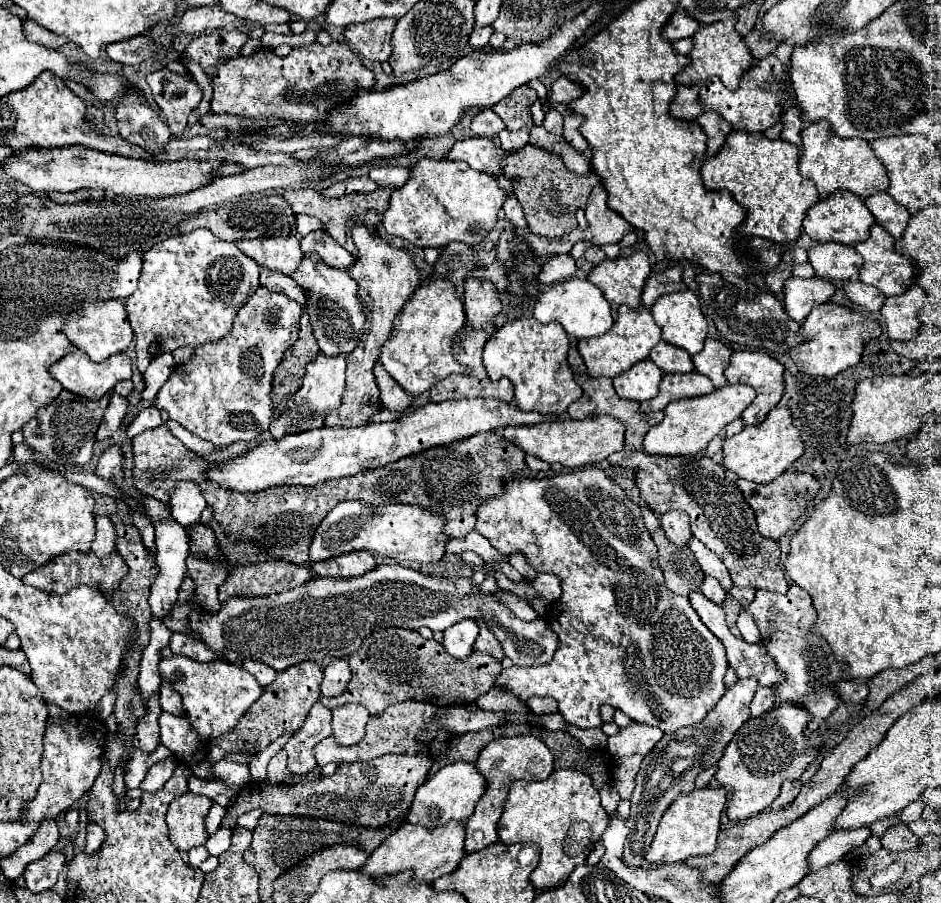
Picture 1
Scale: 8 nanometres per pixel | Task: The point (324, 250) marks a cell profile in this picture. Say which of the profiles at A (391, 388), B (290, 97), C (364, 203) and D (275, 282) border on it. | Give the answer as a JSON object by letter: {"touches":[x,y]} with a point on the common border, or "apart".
{"A":"apart","B":"apart","C":{"touches":[339,243]},"D":"apart"}

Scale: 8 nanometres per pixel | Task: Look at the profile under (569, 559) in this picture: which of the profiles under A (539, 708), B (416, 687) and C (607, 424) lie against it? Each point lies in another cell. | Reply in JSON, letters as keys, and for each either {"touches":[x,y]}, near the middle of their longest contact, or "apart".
{"A":{"touches":[544,696]},"B":{"touches":[497,677]},"C":{"touches":[582,467]}}

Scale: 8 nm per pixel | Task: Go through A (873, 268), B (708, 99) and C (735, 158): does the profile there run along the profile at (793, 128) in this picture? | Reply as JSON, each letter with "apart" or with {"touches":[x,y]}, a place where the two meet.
{"A":"apart","B":{"touches":[786,108]},"C":{"touches":[790,143]}}

